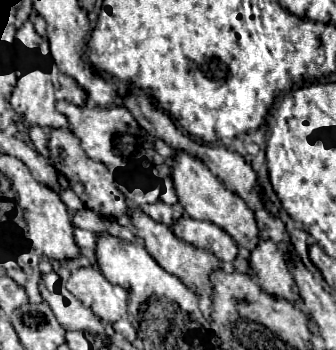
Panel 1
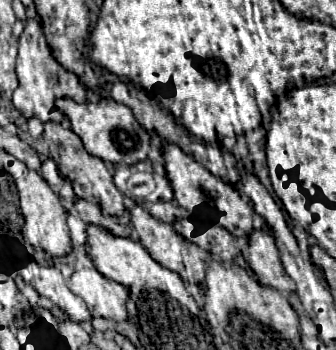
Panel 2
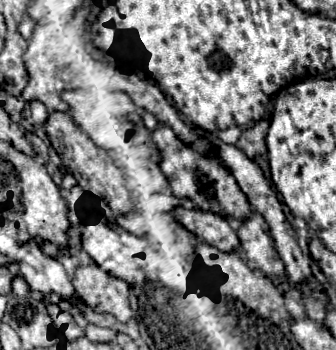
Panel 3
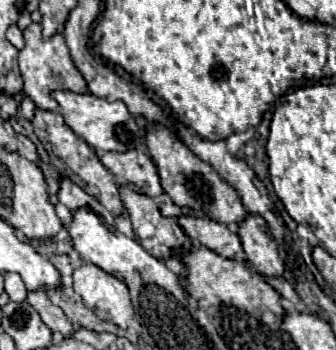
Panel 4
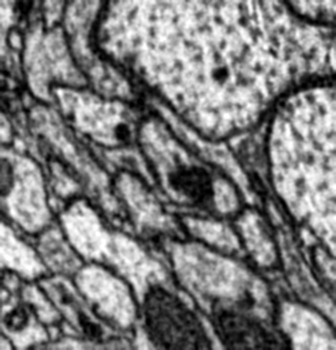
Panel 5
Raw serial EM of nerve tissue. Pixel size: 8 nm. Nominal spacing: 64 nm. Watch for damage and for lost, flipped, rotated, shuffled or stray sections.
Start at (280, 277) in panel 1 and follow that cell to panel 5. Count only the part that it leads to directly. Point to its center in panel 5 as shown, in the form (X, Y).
(256, 232)

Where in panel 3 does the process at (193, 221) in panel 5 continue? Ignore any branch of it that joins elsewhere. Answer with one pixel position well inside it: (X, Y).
(214, 229)

